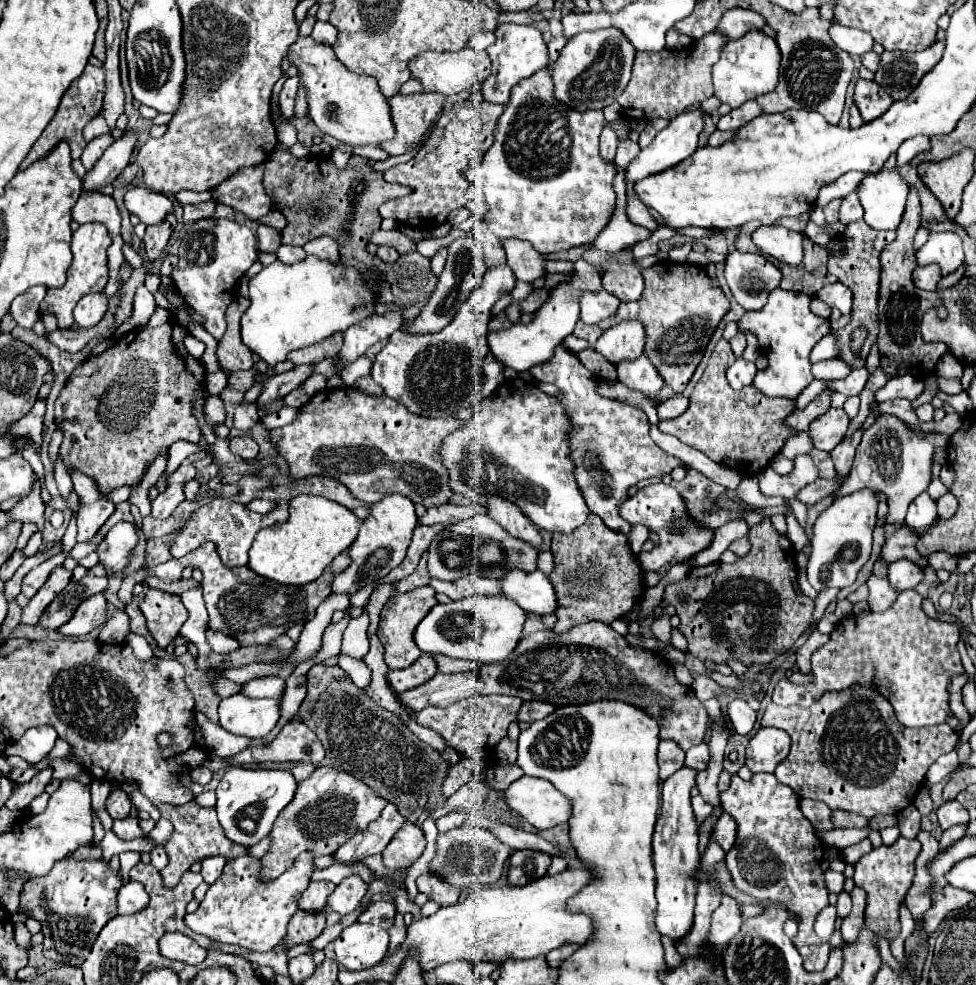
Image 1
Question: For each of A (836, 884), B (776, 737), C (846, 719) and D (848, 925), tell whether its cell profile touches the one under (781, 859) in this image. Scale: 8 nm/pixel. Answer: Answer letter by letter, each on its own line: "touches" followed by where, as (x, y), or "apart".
A: touches (825, 883)
B: touches (764, 771)
C: touches (786, 785)
D: touches (841, 935)

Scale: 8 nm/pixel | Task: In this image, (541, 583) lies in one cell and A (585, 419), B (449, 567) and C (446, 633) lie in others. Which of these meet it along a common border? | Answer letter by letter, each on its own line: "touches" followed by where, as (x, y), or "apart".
A: apart
B: touches (518, 569)
C: touches (516, 604)

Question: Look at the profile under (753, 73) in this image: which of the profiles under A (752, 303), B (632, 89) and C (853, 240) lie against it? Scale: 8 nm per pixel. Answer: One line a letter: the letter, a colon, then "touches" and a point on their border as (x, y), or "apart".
A: apart
B: touches (713, 65)
C: apart

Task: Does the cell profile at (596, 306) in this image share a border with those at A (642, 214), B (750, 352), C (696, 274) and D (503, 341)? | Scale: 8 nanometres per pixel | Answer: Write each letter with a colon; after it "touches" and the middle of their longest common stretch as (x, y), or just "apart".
A: apart
B: apart
C: touches (615, 313)
D: touches (583, 296)

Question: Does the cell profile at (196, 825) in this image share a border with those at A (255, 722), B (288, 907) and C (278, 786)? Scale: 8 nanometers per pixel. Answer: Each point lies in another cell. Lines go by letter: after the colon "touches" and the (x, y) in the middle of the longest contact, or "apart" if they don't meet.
A: apart
B: touches (238, 856)
C: touches (225, 833)

